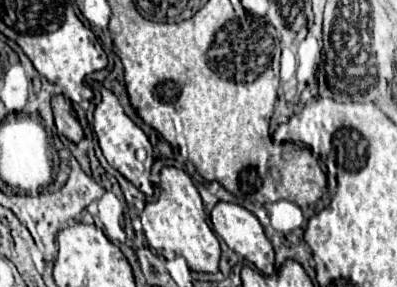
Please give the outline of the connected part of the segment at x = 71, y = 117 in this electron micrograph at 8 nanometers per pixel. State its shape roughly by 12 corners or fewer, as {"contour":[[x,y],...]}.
{"contour":[[65,96],[51,100],[59,134],[71,142],[84,137],[71,102]]}

